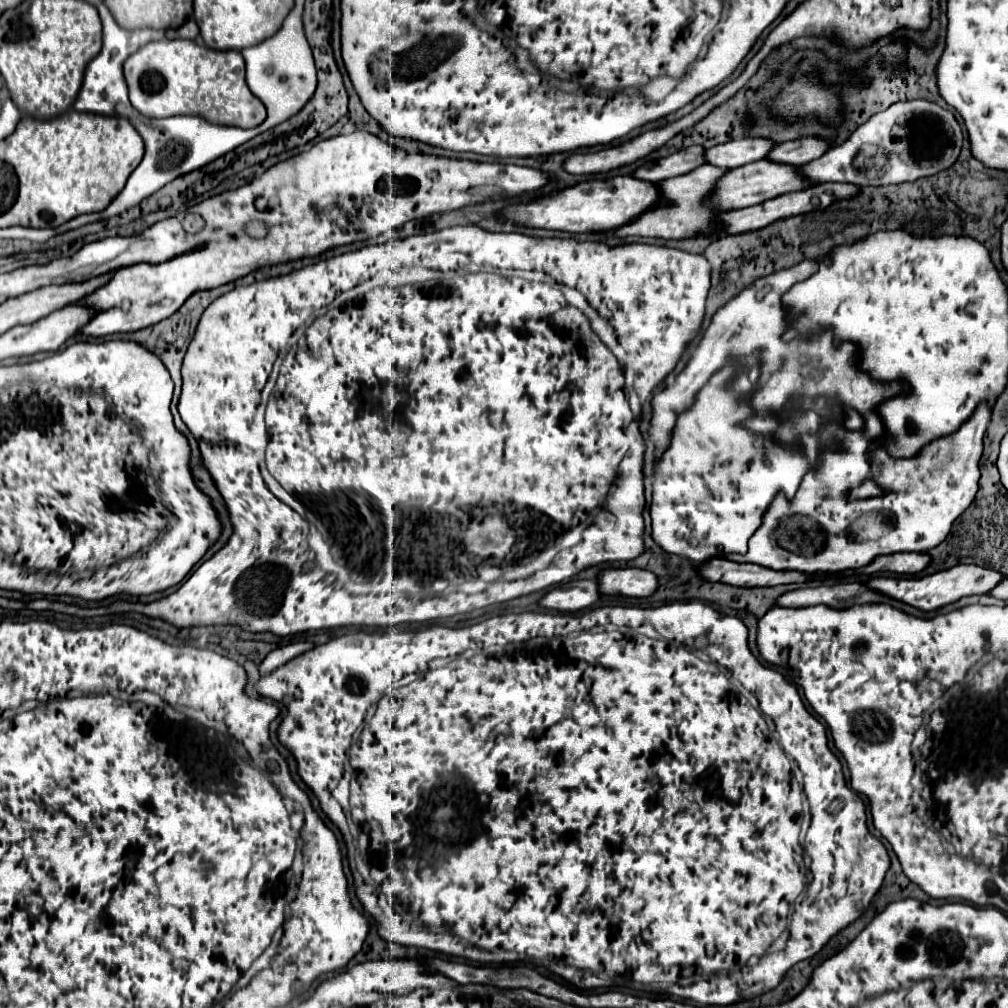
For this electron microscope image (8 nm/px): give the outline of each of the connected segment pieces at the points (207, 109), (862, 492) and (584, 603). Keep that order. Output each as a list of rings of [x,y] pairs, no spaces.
[[[155,40],[125,60],[125,80],[133,108],[149,118],[195,114],[213,124],[255,128],[267,116],[265,104],[245,84],[245,62],[237,50],[217,52],[193,40]]]
[[[867,480],[867,482],[863,482],[859,488],[855,488],[851,492],[851,498],[873,498],[873,496],[879,496],[879,494],[881,494],[881,488]]]
[[[569,580],[549,590],[539,600],[539,606],[557,612],[577,612],[589,608],[597,600],[599,600],[599,592],[593,580]]]

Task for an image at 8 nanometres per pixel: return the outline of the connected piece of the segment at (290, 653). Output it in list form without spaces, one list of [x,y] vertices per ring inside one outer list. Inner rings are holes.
[[[297,642],[297,644],[289,644],[289,646],[283,646],[283,648],[273,650],[273,652],[267,654],[267,658],[259,664],[259,672],[261,672],[261,676],[271,674],[273,670],[281,668],[281,666],[287,664],[289,660],[293,660],[293,658],[305,654],[305,652],[311,650],[311,648],[315,648],[313,642]]]

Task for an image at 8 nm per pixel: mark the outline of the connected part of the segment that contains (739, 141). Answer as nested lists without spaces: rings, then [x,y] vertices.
[[[735,138],[713,148],[707,148],[707,164],[723,166],[723,168],[737,168],[755,160],[761,160],[769,154],[775,144],[761,138]]]

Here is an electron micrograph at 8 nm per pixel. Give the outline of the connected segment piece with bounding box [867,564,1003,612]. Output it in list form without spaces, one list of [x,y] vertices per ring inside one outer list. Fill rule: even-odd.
[[[959,564],[959,566],[953,566],[949,570],[941,570],[941,572],[929,574],[925,578],[887,578],[887,576],[877,576],[877,578],[871,578],[867,582],[867,588],[875,590],[879,594],[885,594],[889,598],[901,600],[901,602],[905,602],[905,604],[909,604],[913,608],[923,610],[923,612],[931,612],[931,610],[937,610],[937,608],[947,606],[951,602],[957,602],[963,596],[985,594],[991,588],[995,588],[1001,578],[1003,576],[999,572],[995,572],[995,570],[987,570],[987,568],[973,566],[973,564],[969,564],[969,566],[967,564]]]

